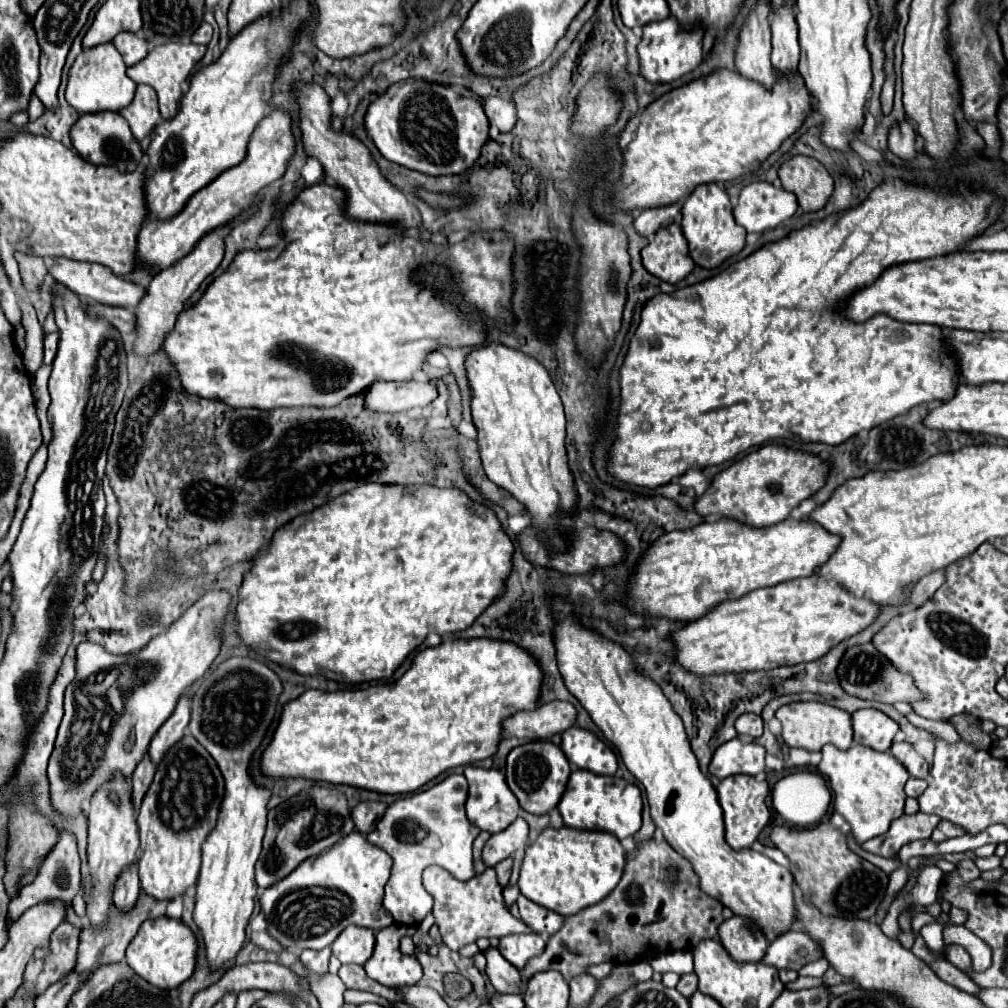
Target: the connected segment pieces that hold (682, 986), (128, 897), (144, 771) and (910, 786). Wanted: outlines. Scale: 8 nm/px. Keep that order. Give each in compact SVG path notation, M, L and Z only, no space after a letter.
M685 974L681 976L679 984L677 984L677 990L685 996L685 998L691 998L695 992L697 992L697 976L695 974Z
M129 864L117 878L117 884L113 884L113 904L119 910L129 910L135 904L137 896L139 896L137 864Z
M145 754L145 756L141 758L141 762L137 764L133 776L131 776L131 784L133 784L133 802L135 802L135 806L141 804L141 800L143 800L143 796L145 796L149 784L153 782L153 774L155 774L155 764L153 764L151 756Z
M909 778L905 784L905 794L911 798L919 798L921 792L925 792L927 788L927 780L917 780L917 778Z

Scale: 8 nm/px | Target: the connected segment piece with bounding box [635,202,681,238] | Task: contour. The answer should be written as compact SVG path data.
M681 202L661 206L661 208L647 208L647 210L641 210L641 214L637 216L635 228L641 236L653 238L659 226L667 226L669 222L675 222L679 214L681 214Z

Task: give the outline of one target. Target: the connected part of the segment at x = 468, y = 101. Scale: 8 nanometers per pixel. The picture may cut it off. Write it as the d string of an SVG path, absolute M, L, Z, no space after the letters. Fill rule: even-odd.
M421 78L401 80L379 94L367 108L365 130L383 158L429 176L465 172L489 140L489 122L477 98L465 98L451 86Z

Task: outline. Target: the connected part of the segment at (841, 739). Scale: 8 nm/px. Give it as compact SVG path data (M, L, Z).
M791 702L777 710L777 720L783 724L783 740L791 748L803 748L807 752L819 752L825 744L833 744L841 750L847 750L853 744L851 714L823 704L823 702Z

